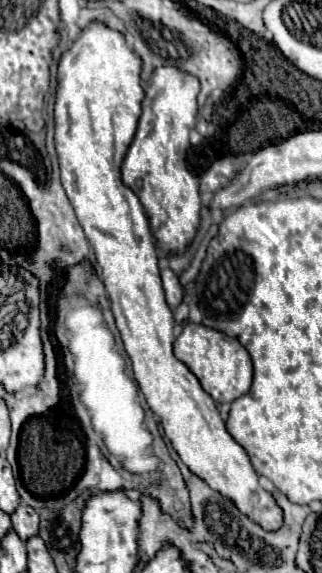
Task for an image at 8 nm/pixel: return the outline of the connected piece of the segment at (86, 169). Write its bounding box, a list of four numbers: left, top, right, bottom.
[55,22,283,532]

